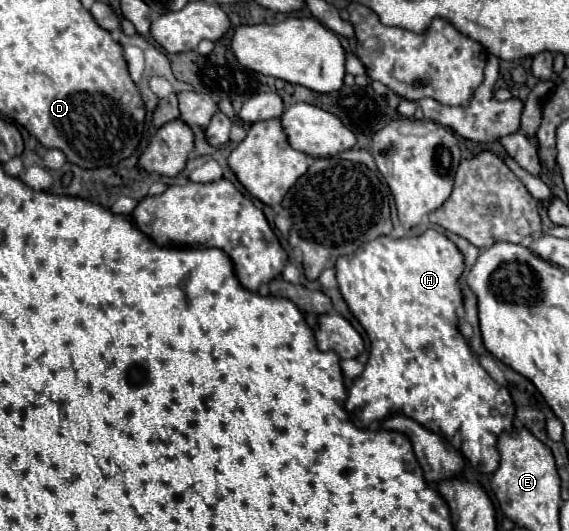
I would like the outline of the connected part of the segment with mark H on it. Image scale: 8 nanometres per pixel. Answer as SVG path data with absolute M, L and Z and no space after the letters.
M427 229L417 237L377 237L357 247L351 255L339 257L335 263L339 291L371 341L365 371L349 389L349 413L363 423L381 421L399 413L407 415L425 425L429 431L443 435L455 449L477 465L497 459L497 437L503 431L513 429L515 405L509 391L489 377L459 333L459 317L455 309L463 305L461 289L457 285L461 273L461 251L435 229Z

